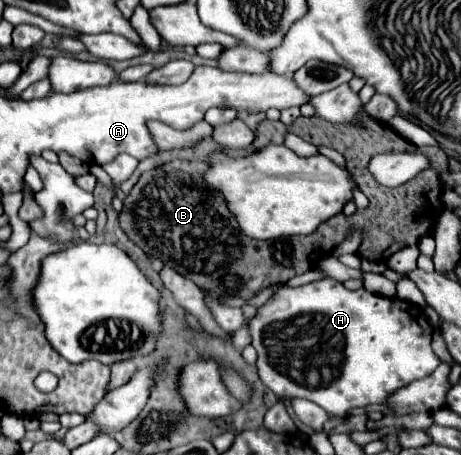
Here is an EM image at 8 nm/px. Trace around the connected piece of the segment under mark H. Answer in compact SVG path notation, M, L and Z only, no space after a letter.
M332 278L278 290L264 306L258 308L254 320L250 320L250 334L252 346L258 352L256 366L260 380L280 398L306 398L322 406L332 416L324 424L326 432L342 424L352 408L382 404L396 390L432 374L440 366L440 358L430 346L432 326L418 306L406 304L400 298L370 294L364 288L346 290Z

